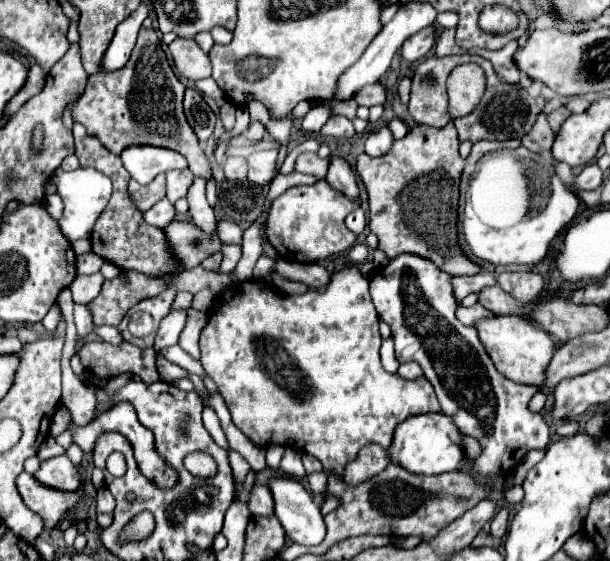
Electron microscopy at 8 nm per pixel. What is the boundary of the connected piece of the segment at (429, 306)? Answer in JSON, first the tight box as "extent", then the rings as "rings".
{"extent":[370,254,550,482],"rings":[[[400,254],[388,266],[374,272],[374,276],[370,278],[370,294],[380,318],[386,320],[392,328],[396,358],[400,362],[418,362],[438,394],[442,412],[452,418],[460,432],[478,440],[482,452],[472,462],[472,474],[488,482],[514,472],[514,468],[530,450],[546,448],[550,442],[550,430],[540,414],[528,410],[528,402],[538,392],[538,388],[516,384],[502,376],[484,352],[484,346],[480,346],[476,330],[458,322],[458,318],[454,316],[458,302],[452,296],[452,288],[448,288],[448,280],[450,276],[438,270],[432,260],[418,254]]]}

